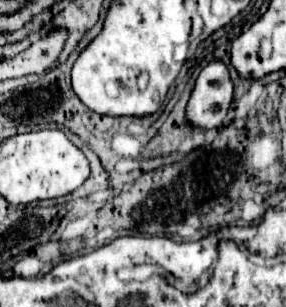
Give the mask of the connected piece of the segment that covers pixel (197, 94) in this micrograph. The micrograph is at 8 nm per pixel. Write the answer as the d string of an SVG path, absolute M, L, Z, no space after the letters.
M209 62L191 92L187 104L187 122L199 128L217 128L229 112L233 100L233 82L227 64Z

